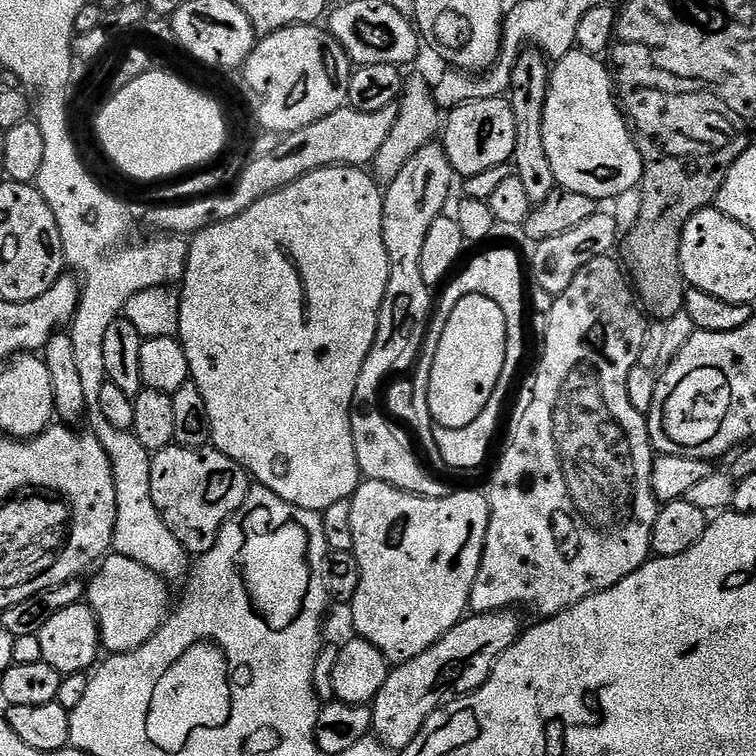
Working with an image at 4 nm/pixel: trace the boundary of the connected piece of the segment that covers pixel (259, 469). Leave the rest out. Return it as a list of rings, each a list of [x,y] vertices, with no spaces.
[[[351,166],[323,168],[317,172],[311,172],[309,176],[304,176],[301,180],[295,180],[290,186],[286,186],[282,190],[278,190],[274,194],[270,194],[258,202],[254,202],[254,206],[250,206],[250,210],[238,214],[238,218],[230,218],[226,222],[215,224],[214,226],[205,228],[202,232],[196,233],[190,240],[188,265],[184,271],[184,279],[182,281],[184,292],[181,291],[179,293],[180,330],[178,339],[181,346],[184,348],[186,358],[188,359],[188,370],[191,383],[198,386],[202,398],[206,401],[206,410],[210,413],[210,434],[212,435],[210,441],[211,447],[217,448],[222,454],[226,454],[226,458],[234,458],[234,462],[238,462],[238,466],[242,466],[248,472],[249,477],[251,477],[259,487],[268,488],[274,494],[278,494],[278,498],[282,498],[286,502],[290,502],[294,506],[298,506],[307,512],[318,512],[322,514],[327,508],[334,506],[334,502],[342,502],[343,500],[351,501],[353,494],[356,493],[356,487],[362,482],[362,475],[360,476],[362,457],[354,450],[354,438],[352,437],[352,410],[356,398],[356,395],[354,394],[354,386],[358,386],[358,374],[362,374],[362,362],[366,362],[366,358],[374,346],[376,327],[378,326],[378,318],[380,317],[380,307],[384,301],[386,286],[388,285],[388,279],[390,278],[390,262],[388,261],[386,246],[384,245],[384,239],[382,238],[384,194],[381,185],[376,185],[366,173],[367,171],[353,168]]]

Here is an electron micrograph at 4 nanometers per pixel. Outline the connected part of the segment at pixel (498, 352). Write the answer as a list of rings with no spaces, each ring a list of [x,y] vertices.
[[[470,294],[462,298],[451,310],[446,330],[434,354],[434,364],[427,369],[428,373],[428,412],[436,419],[435,423],[441,428],[461,428],[470,426],[474,418],[482,414],[493,403],[492,395],[500,388],[502,366],[506,362],[506,334],[510,327],[510,319],[502,314],[497,303],[482,294]]]

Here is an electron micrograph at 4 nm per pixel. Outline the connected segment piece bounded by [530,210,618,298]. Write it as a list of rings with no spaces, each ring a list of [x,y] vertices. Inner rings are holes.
[[[597,210],[592,217],[586,218],[584,222],[579,222],[578,226],[573,229],[566,230],[564,233],[558,234],[556,237],[546,238],[545,241],[537,243],[532,248],[532,274],[530,270],[530,280],[537,284],[544,292],[549,292],[549,297],[555,298],[560,296],[566,290],[566,286],[570,286],[570,282],[574,282],[574,274],[582,270],[582,266],[586,266],[586,262],[594,262],[594,258],[609,255],[611,249],[618,244],[618,233],[616,223],[612,217],[611,211]]]

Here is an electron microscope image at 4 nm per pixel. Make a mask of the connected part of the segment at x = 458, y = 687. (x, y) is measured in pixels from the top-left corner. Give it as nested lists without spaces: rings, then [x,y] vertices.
[[[512,610],[502,612],[477,612],[465,615],[464,619],[456,623],[441,640],[434,642],[430,650],[418,654],[418,658],[410,658],[404,664],[397,664],[389,671],[382,690],[378,690],[376,699],[372,701],[372,732],[375,739],[393,750],[402,750],[418,738],[422,726],[436,713],[441,711],[449,702],[461,696],[468,696],[476,692],[490,678],[498,658],[515,640],[522,635],[520,620]]]

